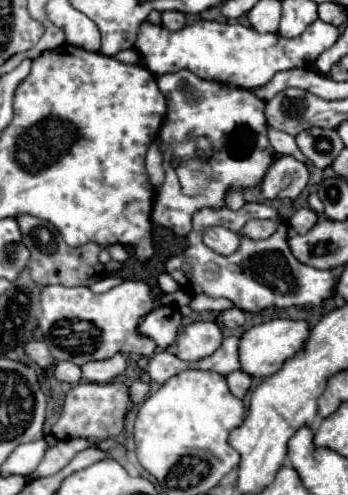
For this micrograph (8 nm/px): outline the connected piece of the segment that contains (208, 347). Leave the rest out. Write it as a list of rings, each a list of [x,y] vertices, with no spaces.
[[[198,320],[188,324],[180,334],[176,342],[176,356],[188,362],[200,360],[210,356],[220,348],[224,340],[222,328],[214,320]]]

